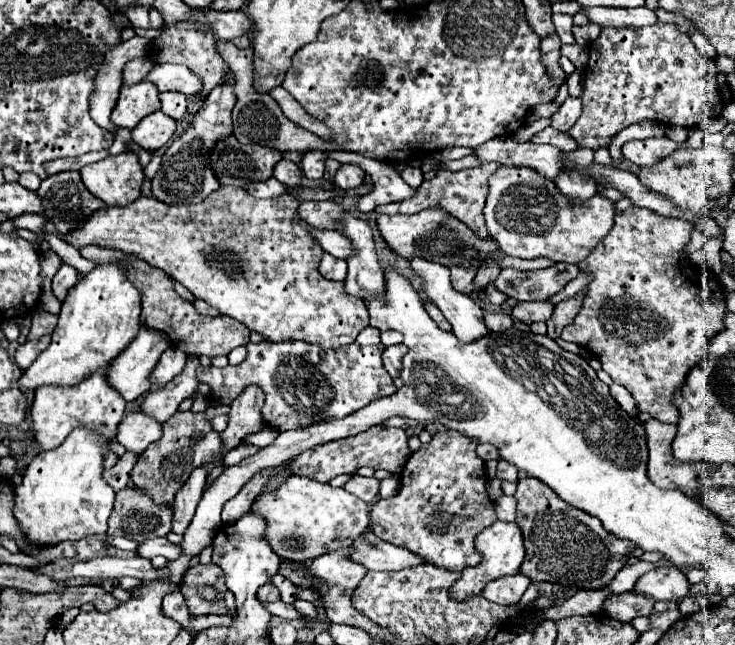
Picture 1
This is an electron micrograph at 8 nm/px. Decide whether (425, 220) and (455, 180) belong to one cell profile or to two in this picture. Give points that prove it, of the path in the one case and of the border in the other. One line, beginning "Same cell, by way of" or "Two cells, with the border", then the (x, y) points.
Two cells, with the border (377, 214), (414, 214), (431, 206), (440, 206), (447, 209), (453, 215), (454, 221), (466, 223), (478, 234), (478, 237), (481, 237)

